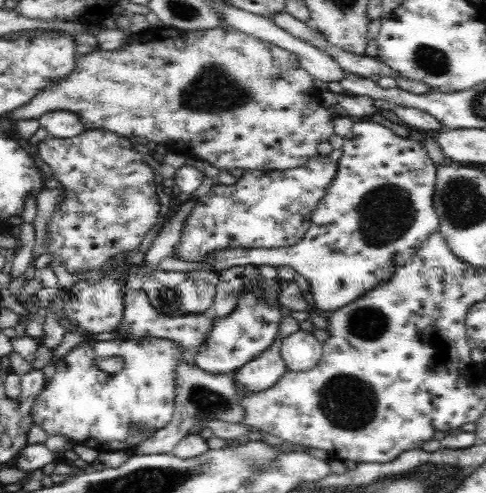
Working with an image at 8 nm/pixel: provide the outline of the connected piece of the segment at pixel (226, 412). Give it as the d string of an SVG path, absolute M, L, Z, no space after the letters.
M183 361L178 364L178 377L175 381L176 399L174 416L171 421L162 430L158 430L152 438L148 438L146 442L138 444L133 451L135 454L162 454L170 453L177 445L177 442L186 436L194 426L202 424L202 422L228 422L230 424L240 424L246 420L246 407L242 405L242 400L252 396L243 394L237 386L237 379L232 374L206 374L202 372L197 365L188 366Z

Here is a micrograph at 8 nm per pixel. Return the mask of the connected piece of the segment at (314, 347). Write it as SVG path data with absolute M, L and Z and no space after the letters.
M300 330L282 340L281 353L290 372L305 371L316 366L322 358L323 342L318 341L310 332Z

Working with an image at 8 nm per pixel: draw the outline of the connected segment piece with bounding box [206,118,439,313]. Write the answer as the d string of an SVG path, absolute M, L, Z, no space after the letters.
M363 118L362 120L355 120L354 124L349 128L349 133L343 136L341 144L341 155L337 162L335 173L328 186L324 189L321 197L315 202L314 208L311 210L311 217L309 218L309 227L306 234L300 239L295 246L288 246L279 249L244 249L238 248L237 250L230 251L217 251L213 253L209 260L206 262L210 264L216 271L229 269L232 266L246 266L252 265L259 267L262 265L276 266L276 267L289 267L294 269L296 273L301 274L308 285L308 291L312 293L312 300L316 312L326 313L328 311L337 310L349 302L361 297L374 288L380 286L382 282L386 282L400 266L404 266L410 258L416 247L422 246L422 242L429 234L439 228L438 215L432 206L432 193L434 190L435 181L435 163L428 157L426 149L420 146L416 140L408 137L400 137L392 133L390 129L382 124L374 123Z

